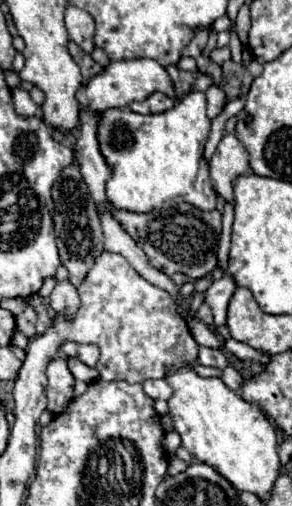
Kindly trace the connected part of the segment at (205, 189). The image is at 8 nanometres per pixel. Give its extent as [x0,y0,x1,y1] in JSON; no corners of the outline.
[99,92,217,212]

